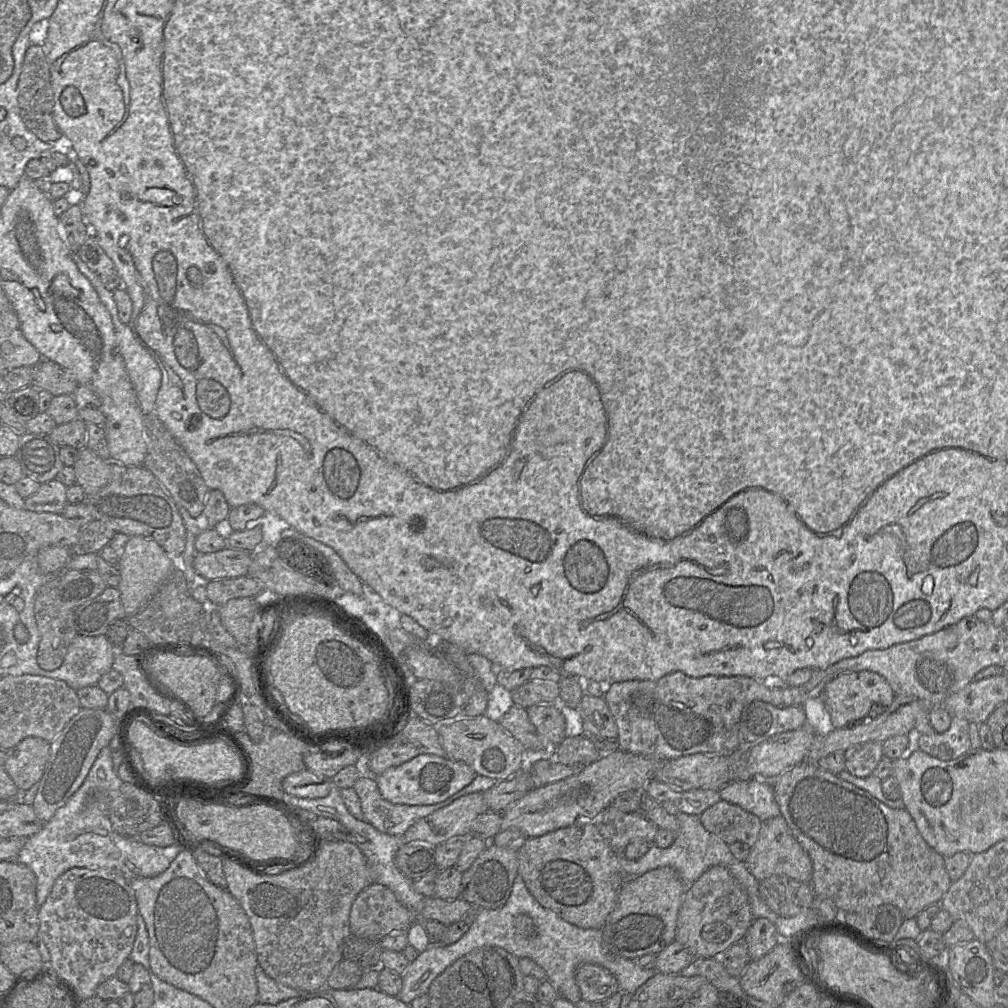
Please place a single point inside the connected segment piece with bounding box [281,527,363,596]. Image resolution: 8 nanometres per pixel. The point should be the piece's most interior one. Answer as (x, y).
(345, 578)

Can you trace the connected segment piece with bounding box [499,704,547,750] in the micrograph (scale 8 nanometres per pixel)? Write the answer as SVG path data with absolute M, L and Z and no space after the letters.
M514 704L499 720L499 724L513 736L523 749L540 750L547 742L531 723L527 710Z

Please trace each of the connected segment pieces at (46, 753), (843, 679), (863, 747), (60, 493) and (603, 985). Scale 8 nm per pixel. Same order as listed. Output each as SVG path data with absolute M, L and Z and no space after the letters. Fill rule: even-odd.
M26 737L7 750L4 769L20 792L26 792L42 778L50 757L50 742Z
M860 670L842 674L827 683L822 691L822 698L833 726L841 728L872 721L872 717L883 713L893 703L895 693L886 679L878 673Z
M869 741L855 744L844 752L845 770L858 777L872 774L884 756L882 742Z
M56 479L42 483L36 493L25 499L25 508L38 513L61 514L68 504L66 490Z
M581 964L576 969L575 979L581 998L590 1003L609 998L620 990L616 977L609 970L595 964Z

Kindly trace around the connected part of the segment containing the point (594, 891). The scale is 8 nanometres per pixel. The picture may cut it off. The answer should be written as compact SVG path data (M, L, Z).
M578 821L541 836L528 837L517 851L518 874L529 892L545 908L565 921L583 929L603 928L608 916L616 906L624 884L631 878L619 862L617 855L600 834L595 821Z

